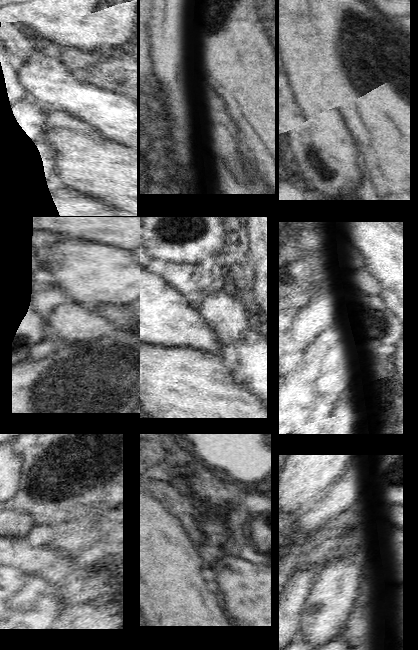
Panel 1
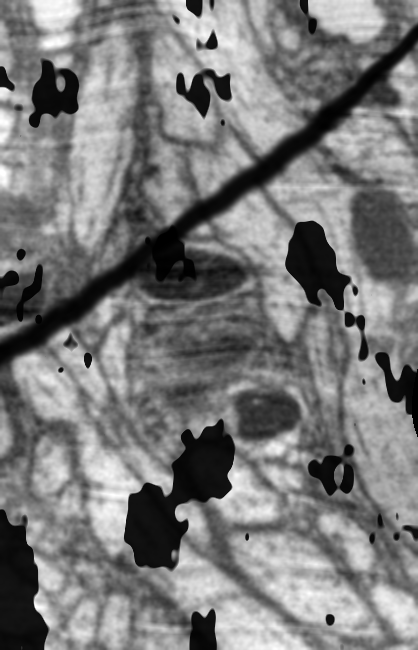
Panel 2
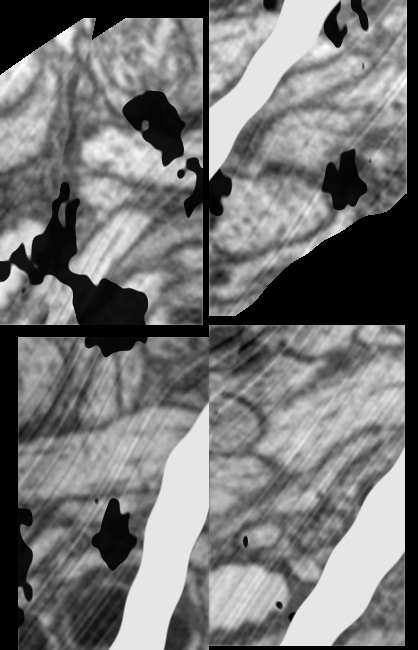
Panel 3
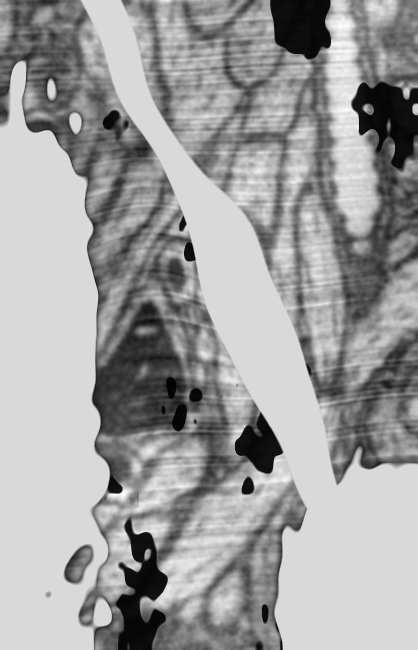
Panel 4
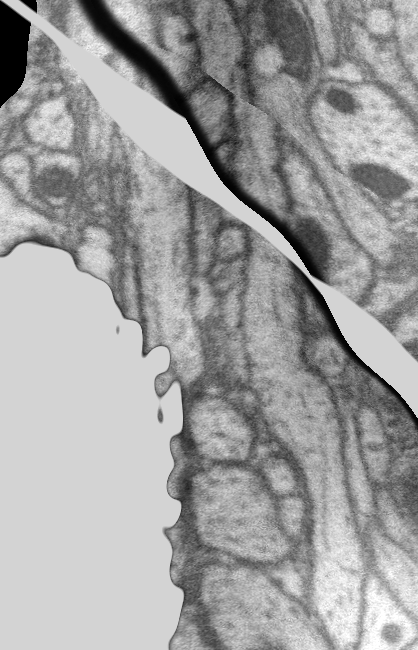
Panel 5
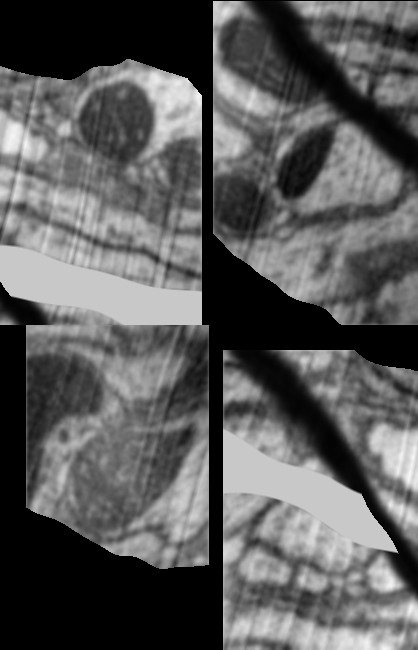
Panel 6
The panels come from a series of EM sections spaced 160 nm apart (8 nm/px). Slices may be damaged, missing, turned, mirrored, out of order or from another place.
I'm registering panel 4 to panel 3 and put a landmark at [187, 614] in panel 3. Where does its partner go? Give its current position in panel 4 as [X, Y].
[131, 423]

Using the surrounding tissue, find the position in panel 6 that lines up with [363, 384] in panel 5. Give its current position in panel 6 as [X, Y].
[155, 429]

